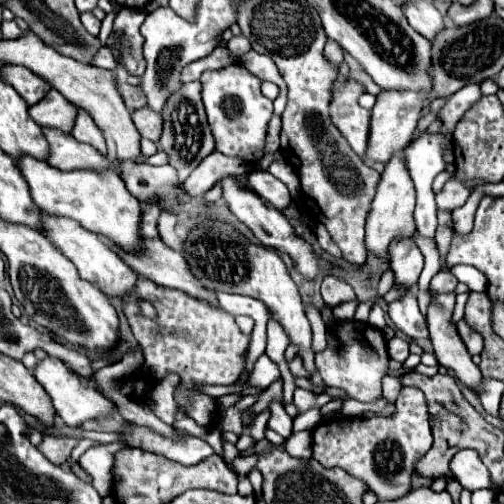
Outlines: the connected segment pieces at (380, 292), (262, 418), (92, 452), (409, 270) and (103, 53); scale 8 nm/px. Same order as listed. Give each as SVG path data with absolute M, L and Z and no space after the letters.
M387 269L387 271L383 271L383 275L381 275L381 281L379 281L379 289L377 289L376 296L383 297L391 287L393 287L393 271Z
M267 408L256 417L255 423L250 429L250 435L254 439L255 443L265 438L264 433L270 415L270 410Z
M113 442L111 445L97 445L97 447L89 448L79 459L79 463L83 465L85 471L93 471L91 479L93 479L93 487L107 497L111 493L111 468L114 465L115 451L127 448L124 442Z
M397 237L389 245L389 267L395 271L395 283L417 283L423 269L423 255L413 237Z
M101 47L99 53L97 53L97 61L93 61L93 65L103 67L103 69L117 69L121 63L117 61L117 55L113 53L113 49Z

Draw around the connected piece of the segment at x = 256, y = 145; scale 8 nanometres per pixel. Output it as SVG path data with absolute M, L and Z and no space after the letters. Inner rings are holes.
M235 63L223 69L205 71L201 75L201 99L217 151L227 157L239 157L251 165L263 157L267 123L273 115L273 101L261 93L259 85L259 77L251 75L243 65Z

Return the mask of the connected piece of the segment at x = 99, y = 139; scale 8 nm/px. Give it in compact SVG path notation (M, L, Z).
M83 109L77 111L77 117L75 117L75 125L73 125L71 135L73 135L77 141L83 141L83 143L93 145L93 147L99 149L101 153L107 151L107 149L105 149L103 133L97 129L97 125L93 123L93 119L91 119Z

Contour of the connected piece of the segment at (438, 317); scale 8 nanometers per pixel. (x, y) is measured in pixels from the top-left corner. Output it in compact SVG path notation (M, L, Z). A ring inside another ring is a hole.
M437 295L437 305L429 305L427 311L427 325L429 325L429 339L435 349L435 357L439 365L447 367L455 373L457 381L467 385L475 395L481 395L483 375L479 367L471 361L469 351L465 349L463 341L457 337L457 329L453 329L451 313L455 305L455 295ZM441 303L441 309L437 305Z

